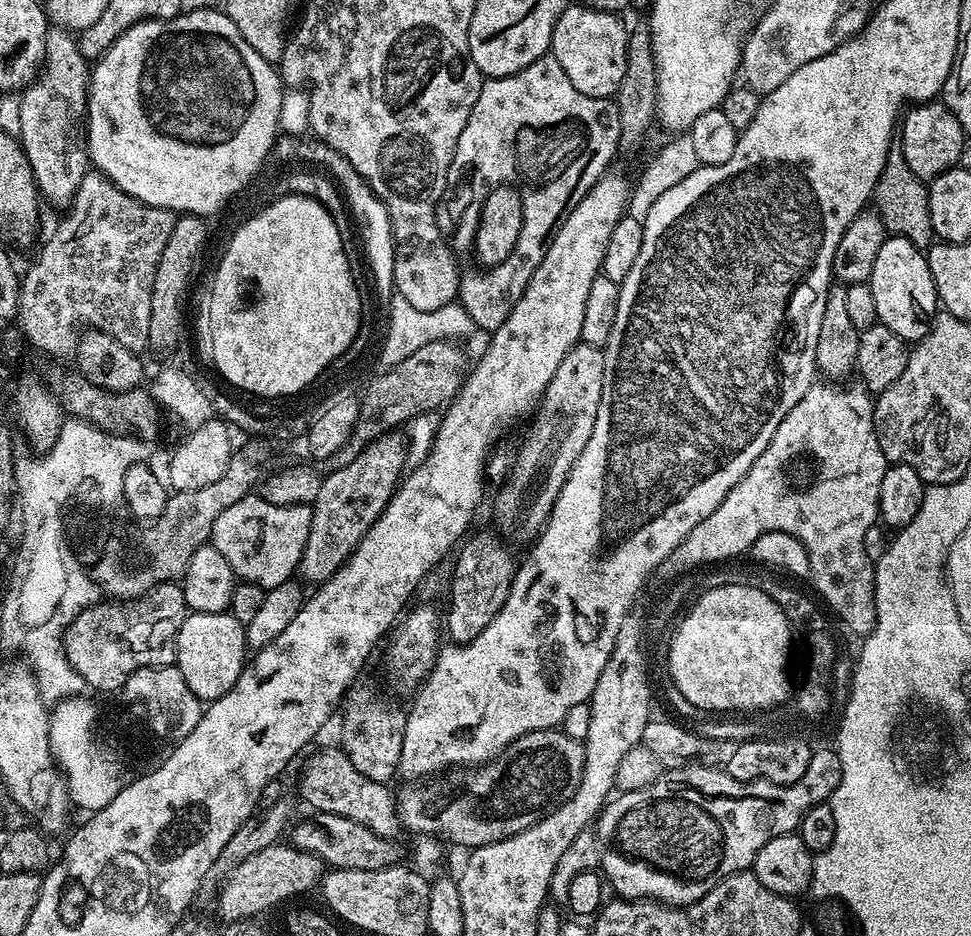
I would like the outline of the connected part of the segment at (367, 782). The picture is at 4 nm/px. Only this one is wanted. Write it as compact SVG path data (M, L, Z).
M339 746L324 748L309 758L308 765L300 772L300 786L312 807L309 809L342 814L342 818L356 820L379 836L396 838L402 832L400 817L396 814L396 796L391 792L391 787L366 778L366 774L361 774L355 768L354 762L350 762L350 758Z

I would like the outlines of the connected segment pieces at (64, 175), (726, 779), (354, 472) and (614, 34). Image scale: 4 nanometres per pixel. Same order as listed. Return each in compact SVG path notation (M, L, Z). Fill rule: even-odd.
M49 27L44 63L35 80L19 93L20 131L18 139L32 167L41 197L67 206L82 178L90 170L86 143L89 61L80 53L77 37L67 28Z
M817 747L810 758L810 766L806 766L806 774L802 774L802 778L793 784L739 780L730 778L723 767L707 766L704 762L691 762L683 768L667 769L650 786L633 792L621 792L605 804L595 825L594 835L602 845L599 867L617 897L655 900L669 906L693 904L714 890L714 886L718 886L727 876L749 871L754 858L758 858L758 850L762 850L770 838L796 832L806 810L810 810L810 806L831 801L842 778L840 759L831 747Z
M373 439L346 466L334 468L321 479L318 498L310 506L312 521L306 546L302 550L299 575L319 586L330 579L356 548L358 542L380 517L388 499L396 491L406 456L403 443L396 440Z
M569 6L556 20L552 35L551 56L558 66L566 70L566 78L574 82L574 90L582 90L582 94L594 98L615 97L618 86L622 82L622 74L626 74L626 46L628 45L629 29L624 28L621 17L615 12L603 12L597 8Z

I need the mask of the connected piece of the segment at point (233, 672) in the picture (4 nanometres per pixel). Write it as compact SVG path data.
M231 611L194 612L185 615L182 626L176 635L176 663L186 678L186 686L202 702L211 702L222 698L238 682L246 663L245 625L232 616Z

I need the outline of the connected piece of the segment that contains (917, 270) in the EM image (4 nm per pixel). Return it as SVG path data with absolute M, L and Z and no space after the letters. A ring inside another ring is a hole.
M889 235L882 242L882 250L878 250L878 258L874 258L871 286L874 290L874 306L876 319L881 324L890 326L894 334L898 334L905 342L918 342L932 328L932 322L938 315L938 301L934 278L930 274L927 255L901 236Z

